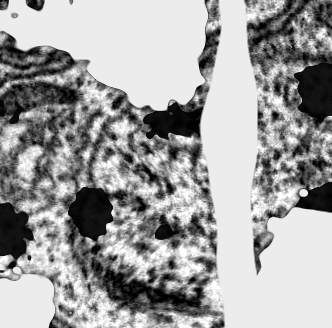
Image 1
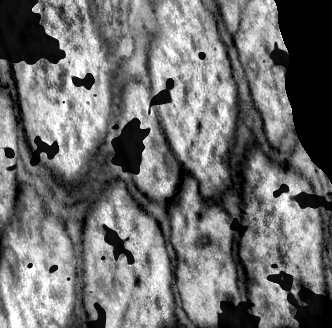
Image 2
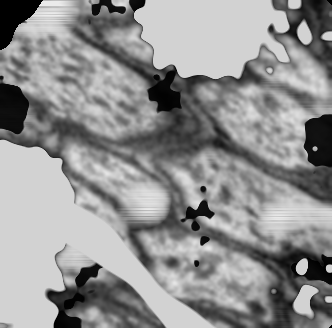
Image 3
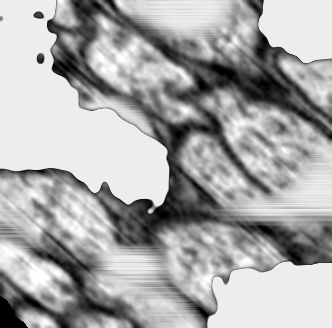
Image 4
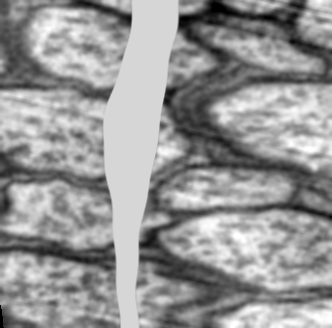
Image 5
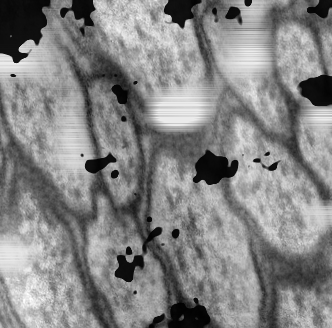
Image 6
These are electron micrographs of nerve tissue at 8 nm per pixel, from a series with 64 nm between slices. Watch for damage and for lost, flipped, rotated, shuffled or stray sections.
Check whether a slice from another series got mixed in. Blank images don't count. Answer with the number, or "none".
1

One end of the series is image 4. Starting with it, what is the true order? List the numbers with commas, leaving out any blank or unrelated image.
4, 2, 3, 5, 6

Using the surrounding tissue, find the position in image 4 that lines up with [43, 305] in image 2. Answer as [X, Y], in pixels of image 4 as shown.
[34, 201]

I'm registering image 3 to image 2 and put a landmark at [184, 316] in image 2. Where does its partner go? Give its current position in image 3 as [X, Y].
[275, 270]

